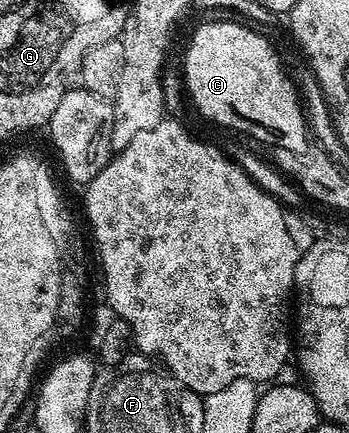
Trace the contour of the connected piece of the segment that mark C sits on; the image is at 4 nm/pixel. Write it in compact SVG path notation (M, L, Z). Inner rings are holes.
M205 21L202 27L193 31L189 39L189 48L185 51L185 71L183 83L188 98L213 123L221 127L230 127L233 131L242 131L253 139L269 147L282 147L294 153L302 151L311 137L307 126L305 108L301 102L298 88L289 80L289 73L282 64L282 56L273 52L266 36L252 31L243 25L231 25L220 21Z

